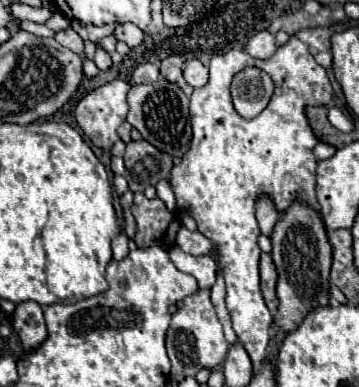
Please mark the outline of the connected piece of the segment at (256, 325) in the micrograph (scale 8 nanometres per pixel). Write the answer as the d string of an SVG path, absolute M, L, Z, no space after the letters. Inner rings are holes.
M291 36L289 42L281 48L277 48L277 52L267 60L251 58L245 50L239 50L239 48L229 50L227 54L217 54L211 58L209 74L211 74L209 82L191 94L189 112L191 112L193 138L191 138L191 146L189 146L187 154L183 154L183 160L171 168L169 182L171 182L171 188L177 198L177 210L187 212L191 218L195 218L199 232L205 234L213 242L213 258L215 258L215 264L219 266L217 274L223 276L223 280L225 280L225 290L227 290L225 304L231 314L233 330L237 334L237 340L243 344L243 348L251 356L253 366L257 368L265 360L265 348L269 344L269 330L271 330L273 316L269 314L269 310L263 302L261 290L259 290L259 254L261 254L261 250L257 246L259 226L255 220L255 200L259 194L267 192L269 186L281 186L281 208L287 208L289 202L295 198L295 194L301 194L315 210L319 210L319 204L315 198L317 160L311 152L313 146L317 144L317 138L313 136L311 126L305 118L305 106L309 106L309 104L325 106L333 96L333 88L331 88L331 82L329 82L323 66L319 66L315 62L315 58L307 50L307 46L297 36ZM247 66L259 66L275 82L275 92L271 96L271 102L259 116L255 116L251 120L243 120L235 112L233 102L231 102L231 78Z

